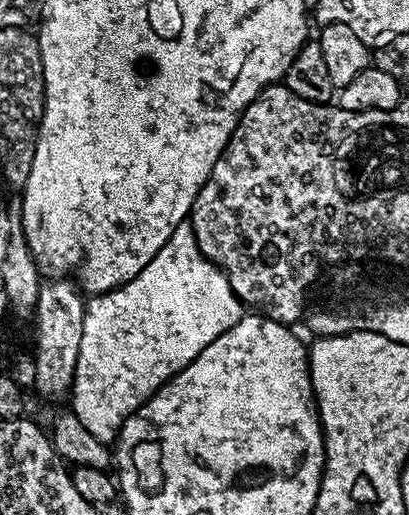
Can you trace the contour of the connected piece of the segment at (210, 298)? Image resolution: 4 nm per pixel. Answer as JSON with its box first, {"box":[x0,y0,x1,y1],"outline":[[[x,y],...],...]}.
{"box":[68,222,244,445],"outline":[[[186,222],[176,226],[172,238],[168,238],[168,242],[164,246],[160,246],[160,250],[154,255],[152,262],[148,262],[148,266],[144,266],[144,270],[140,270],[140,274],[136,274],[136,278],[132,278],[126,284],[112,289],[111,292],[91,295],[85,301],[85,306],[84,334],[80,334],[80,354],[76,358],[74,385],[69,390],[68,401],[70,400],[71,405],[69,404],[69,407],[72,409],[74,416],[80,418],[80,426],[84,426],[84,430],[88,430],[88,434],[92,434],[92,438],[96,438],[104,445],[117,441],[118,431],[122,429],[122,424],[140,405],[145,404],[176,373],[184,370],[184,366],[192,363],[196,354],[200,354],[200,350],[204,350],[204,346],[208,346],[208,342],[220,338],[220,334],[224,334],[224,330],[236,326],[236,322],[240,322],[244,315],[244,305],[241,298],[234,293],[221,268],[217,268],[212,261],[207,260],[204,253],[200,251],[196,242],[196,234],[190,229],[189,223]]]}

